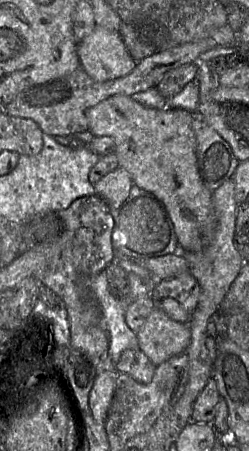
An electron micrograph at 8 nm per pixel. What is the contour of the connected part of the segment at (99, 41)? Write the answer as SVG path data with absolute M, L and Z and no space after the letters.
M97 25L78 43L77 54L82 69L96 82L123 77L136 65L119 31Z

